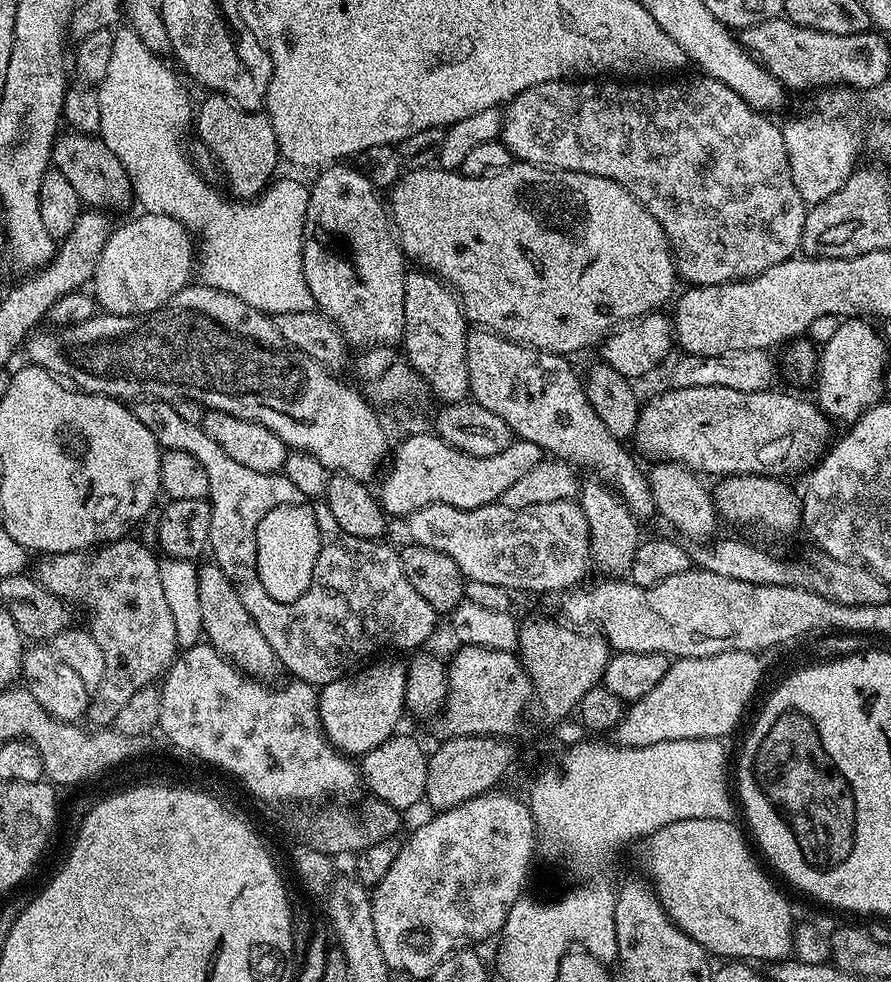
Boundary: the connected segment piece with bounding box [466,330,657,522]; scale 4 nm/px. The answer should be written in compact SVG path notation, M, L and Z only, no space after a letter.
M487 330L469 331L466 342L466 370L470 374L468 387L471 399L477 404L486 406L493 414L498 414L506 426L510 426L513 437L534 442L541 453L564 461L579 468L589 468L589 473L595 474L607 484L617 496L623 500L626 507L636 516L637 521L645 522L651 516L657 515L654 494L648 485L648 477L636 465L637 457L624 449L625 445L606 428L595 413L594 406L587 400L581 377L576 377L574 369L568 365L569 357L559 352L539 352L527 344L515 344L496 332Z

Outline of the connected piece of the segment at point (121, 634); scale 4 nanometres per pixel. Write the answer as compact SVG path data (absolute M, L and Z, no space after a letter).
M132 539L114 540L83 552L49 552L39 557L40 565L34 569L36 579L42 587L50 590L50 594L62 598L69 606L88 611L87 630L102 650L102 662L106 662L104 677L91 693L86 713L87 723L96 728L115 725L122 705L133 694L138 694L138 690L159 681L178 655L174 617L170 614L170 605L166 603L166 594L162 591L160 560L155 551L152 553L146 545Z

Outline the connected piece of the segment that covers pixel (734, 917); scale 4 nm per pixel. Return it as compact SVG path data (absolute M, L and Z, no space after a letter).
M690 818L689 820L683 820L682 822L670 822L666 826L662 826L656 832L651 832L650 835L643 837L642 845L644 844L644 849L642 849L640 852L640 860L642 863L644 863L644 868L646 871L648 871L649 878L652 879L652 881L650 881L650 887L652 891L655 892L656 899L660 901L660 905L663 906L666 910L666 914L668 915L668 917L671 918L672 921L675 922L675 924L678 925L686 935L688 935L690 938L694 938L694 942L698 942L698 946L702 946L703 948L705 948L708 953L711 954L713 957L724 956L720 958L727 958L729 961L732 962L752 962L752 959L768 960L767 962L775 962L777 960L789 959L789 957L791 957L794 952L794 919L792 920L792 908L790 905L788 905L788 900L786 897L783 896L782 893L772 892L771 878L768 877L767 874L764 873L763 870L760 869L754 861L752 861L752 856L750 853L748 853L749 841L746 839L746 836L746 841L744 841L743 834L740 833L734 825L735 823L733 823L732 820L719 820L718 818Z

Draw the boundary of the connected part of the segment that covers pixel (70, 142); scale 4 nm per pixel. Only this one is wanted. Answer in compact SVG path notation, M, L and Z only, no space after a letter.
M71 130L57 135L52 143L51 167L69 180L81 205L89 209L124 208L128 203L133 203L132 180L122 162L118 162L118 157L110 151L110 146L106 146L106 142L99 135Z

